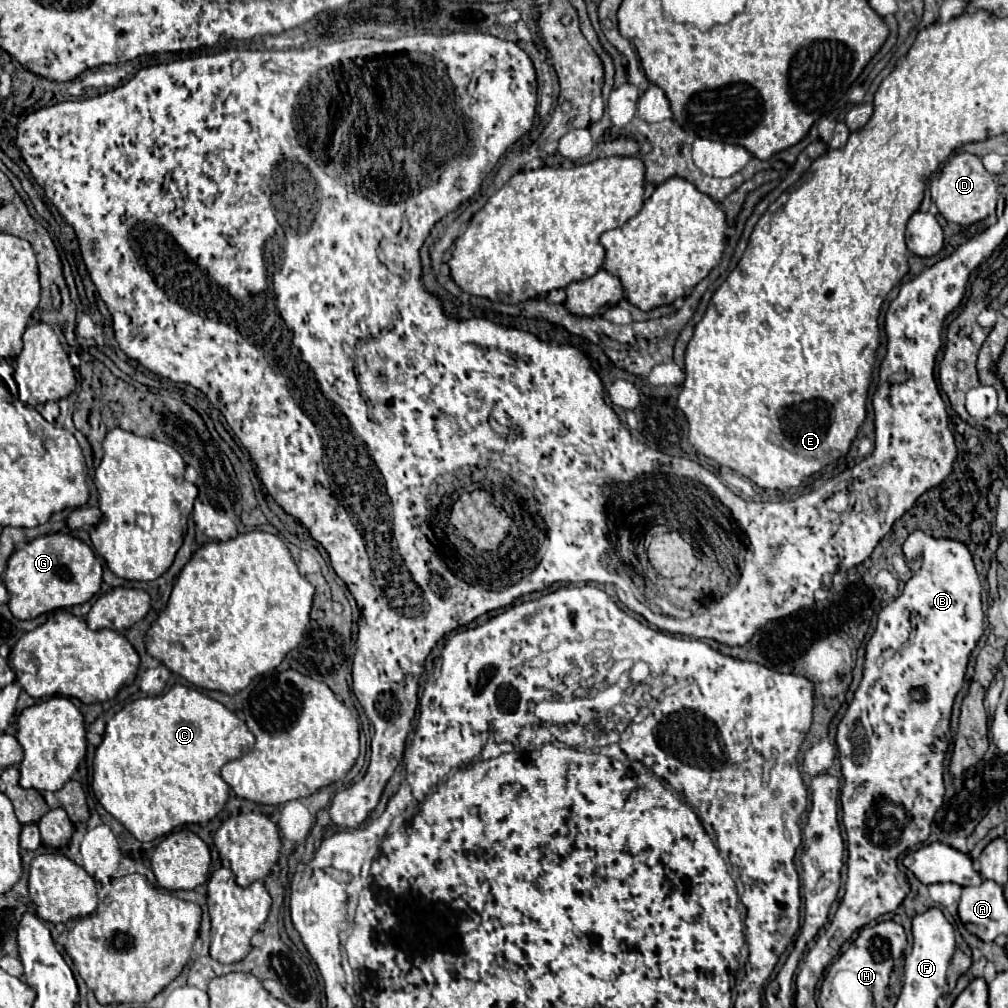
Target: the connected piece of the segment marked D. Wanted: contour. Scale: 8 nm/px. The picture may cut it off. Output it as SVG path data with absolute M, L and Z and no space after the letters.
M959 152L949 158L949 162L931 178L931 198L939 208L939 214L947 222L959 226L969 226L985 220L997 204L997 188L993 176L983 168L981 158L969 152Z

